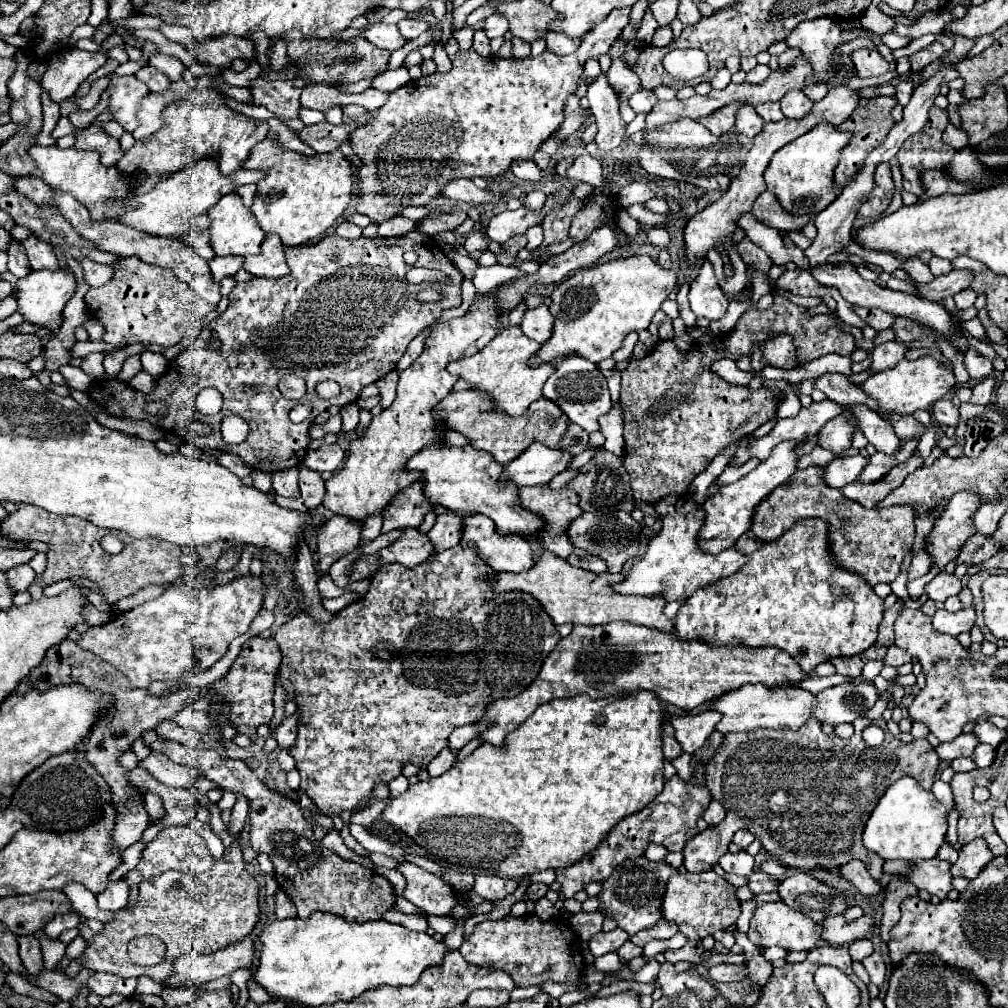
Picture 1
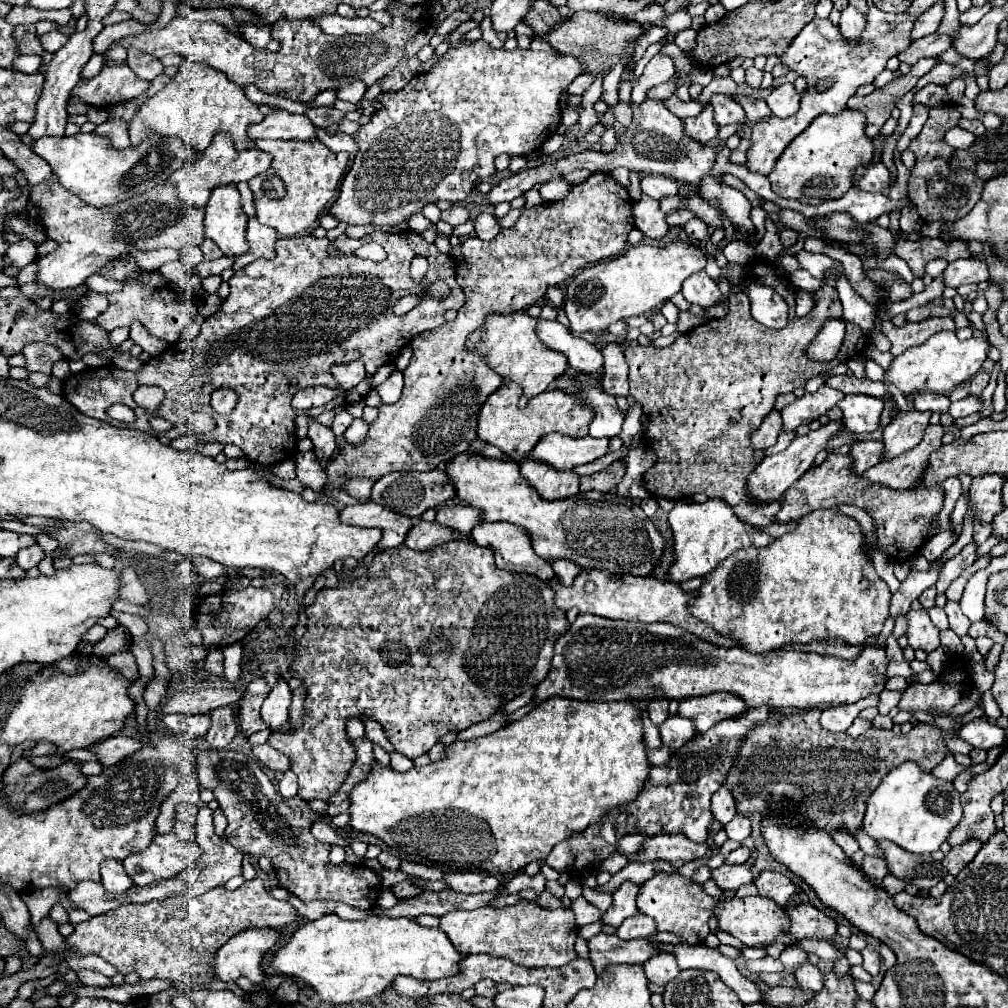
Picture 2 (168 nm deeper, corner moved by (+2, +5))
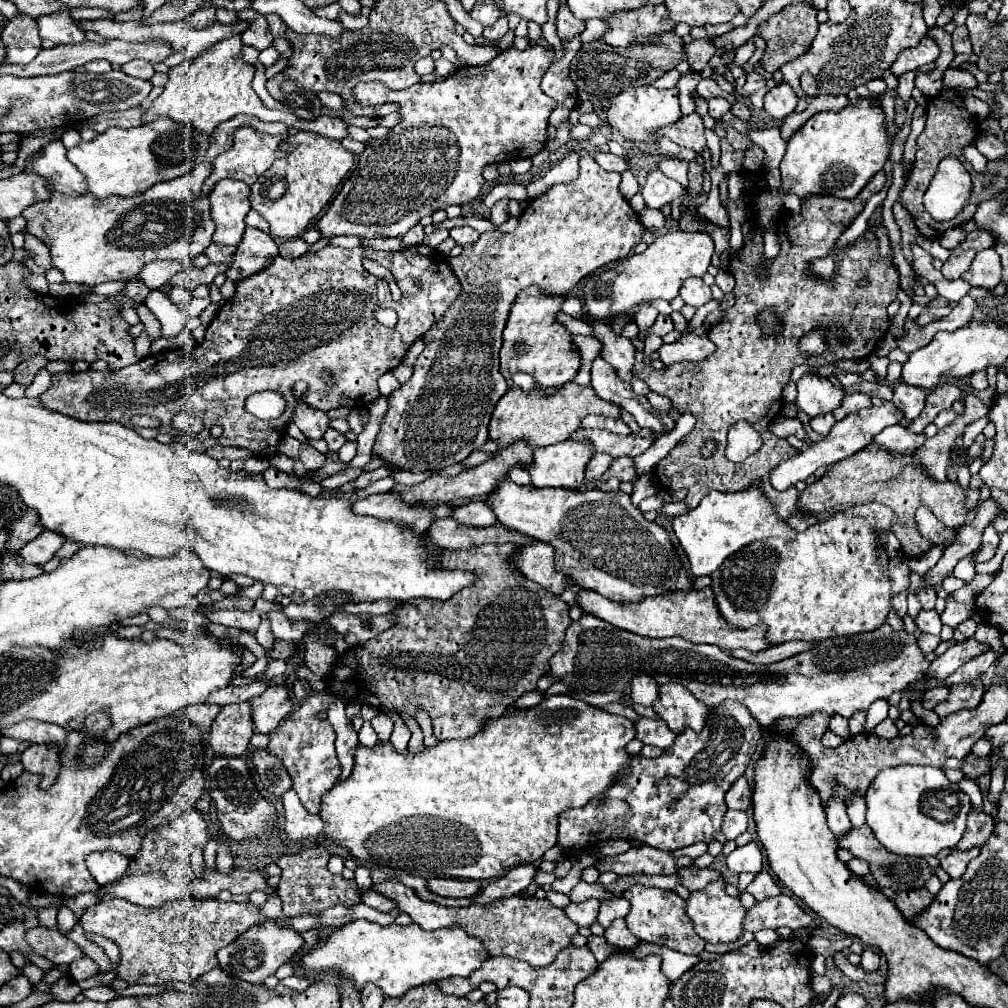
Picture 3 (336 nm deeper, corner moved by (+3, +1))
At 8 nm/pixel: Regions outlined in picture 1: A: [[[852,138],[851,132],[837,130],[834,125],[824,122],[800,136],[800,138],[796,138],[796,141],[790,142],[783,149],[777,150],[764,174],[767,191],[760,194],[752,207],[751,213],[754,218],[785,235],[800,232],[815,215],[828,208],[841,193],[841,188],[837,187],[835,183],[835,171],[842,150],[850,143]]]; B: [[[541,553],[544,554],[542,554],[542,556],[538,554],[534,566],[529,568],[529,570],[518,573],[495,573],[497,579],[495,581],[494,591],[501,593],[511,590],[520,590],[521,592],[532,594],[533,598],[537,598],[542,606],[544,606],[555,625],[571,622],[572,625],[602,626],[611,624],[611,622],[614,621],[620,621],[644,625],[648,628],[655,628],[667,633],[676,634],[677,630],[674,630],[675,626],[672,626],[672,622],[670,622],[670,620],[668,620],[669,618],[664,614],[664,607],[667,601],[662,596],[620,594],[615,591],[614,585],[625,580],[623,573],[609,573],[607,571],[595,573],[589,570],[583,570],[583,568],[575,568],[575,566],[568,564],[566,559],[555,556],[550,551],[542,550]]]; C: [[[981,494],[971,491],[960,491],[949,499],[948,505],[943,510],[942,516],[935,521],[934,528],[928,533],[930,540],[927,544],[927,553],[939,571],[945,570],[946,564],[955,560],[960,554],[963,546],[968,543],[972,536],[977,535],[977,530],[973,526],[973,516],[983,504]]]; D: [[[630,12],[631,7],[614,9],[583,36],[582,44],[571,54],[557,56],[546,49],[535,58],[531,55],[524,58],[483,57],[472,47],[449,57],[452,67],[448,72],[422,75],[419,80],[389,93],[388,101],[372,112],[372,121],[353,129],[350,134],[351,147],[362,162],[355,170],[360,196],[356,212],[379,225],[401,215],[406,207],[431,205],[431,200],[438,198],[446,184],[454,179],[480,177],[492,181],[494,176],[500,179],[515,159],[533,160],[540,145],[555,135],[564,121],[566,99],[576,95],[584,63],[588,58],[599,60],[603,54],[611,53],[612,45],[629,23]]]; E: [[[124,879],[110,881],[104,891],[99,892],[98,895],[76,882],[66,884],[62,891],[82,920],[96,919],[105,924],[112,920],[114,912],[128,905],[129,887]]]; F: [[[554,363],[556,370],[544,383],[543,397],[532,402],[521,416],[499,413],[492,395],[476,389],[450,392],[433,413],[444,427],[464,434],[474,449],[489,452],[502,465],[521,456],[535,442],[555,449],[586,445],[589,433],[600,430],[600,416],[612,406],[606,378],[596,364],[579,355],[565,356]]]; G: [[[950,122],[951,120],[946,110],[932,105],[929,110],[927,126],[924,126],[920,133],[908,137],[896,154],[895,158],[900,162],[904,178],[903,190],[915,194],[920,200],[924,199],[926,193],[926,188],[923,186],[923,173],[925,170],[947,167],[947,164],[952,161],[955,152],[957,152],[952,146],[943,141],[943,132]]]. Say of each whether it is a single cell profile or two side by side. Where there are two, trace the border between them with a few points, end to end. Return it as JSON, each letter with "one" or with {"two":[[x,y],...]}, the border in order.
{"A":{"two":[[767,191],[771,192],[787,211],[813,216]]},"B":"one","C":"one","D":"one","E":{"two":[[97,895],[95,897],[97,906],[100,909],[107,909],[113,913]]},"F":{"two":[[543,397],[551,399],[572,421],[588,433]]},"G":"one"}

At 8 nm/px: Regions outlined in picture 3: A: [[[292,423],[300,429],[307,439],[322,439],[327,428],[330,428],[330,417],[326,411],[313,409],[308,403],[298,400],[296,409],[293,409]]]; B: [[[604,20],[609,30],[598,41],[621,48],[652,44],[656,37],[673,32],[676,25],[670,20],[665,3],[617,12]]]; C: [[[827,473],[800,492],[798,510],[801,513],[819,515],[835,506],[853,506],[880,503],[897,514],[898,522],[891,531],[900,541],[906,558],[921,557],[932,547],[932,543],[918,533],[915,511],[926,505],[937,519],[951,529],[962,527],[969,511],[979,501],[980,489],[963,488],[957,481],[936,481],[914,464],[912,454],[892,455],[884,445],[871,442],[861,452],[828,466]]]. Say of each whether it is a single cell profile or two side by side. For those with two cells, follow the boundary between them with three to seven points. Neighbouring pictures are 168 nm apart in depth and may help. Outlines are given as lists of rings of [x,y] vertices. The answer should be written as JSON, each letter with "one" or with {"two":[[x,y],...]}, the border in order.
{"A":"one","B":"one","C":"one"}

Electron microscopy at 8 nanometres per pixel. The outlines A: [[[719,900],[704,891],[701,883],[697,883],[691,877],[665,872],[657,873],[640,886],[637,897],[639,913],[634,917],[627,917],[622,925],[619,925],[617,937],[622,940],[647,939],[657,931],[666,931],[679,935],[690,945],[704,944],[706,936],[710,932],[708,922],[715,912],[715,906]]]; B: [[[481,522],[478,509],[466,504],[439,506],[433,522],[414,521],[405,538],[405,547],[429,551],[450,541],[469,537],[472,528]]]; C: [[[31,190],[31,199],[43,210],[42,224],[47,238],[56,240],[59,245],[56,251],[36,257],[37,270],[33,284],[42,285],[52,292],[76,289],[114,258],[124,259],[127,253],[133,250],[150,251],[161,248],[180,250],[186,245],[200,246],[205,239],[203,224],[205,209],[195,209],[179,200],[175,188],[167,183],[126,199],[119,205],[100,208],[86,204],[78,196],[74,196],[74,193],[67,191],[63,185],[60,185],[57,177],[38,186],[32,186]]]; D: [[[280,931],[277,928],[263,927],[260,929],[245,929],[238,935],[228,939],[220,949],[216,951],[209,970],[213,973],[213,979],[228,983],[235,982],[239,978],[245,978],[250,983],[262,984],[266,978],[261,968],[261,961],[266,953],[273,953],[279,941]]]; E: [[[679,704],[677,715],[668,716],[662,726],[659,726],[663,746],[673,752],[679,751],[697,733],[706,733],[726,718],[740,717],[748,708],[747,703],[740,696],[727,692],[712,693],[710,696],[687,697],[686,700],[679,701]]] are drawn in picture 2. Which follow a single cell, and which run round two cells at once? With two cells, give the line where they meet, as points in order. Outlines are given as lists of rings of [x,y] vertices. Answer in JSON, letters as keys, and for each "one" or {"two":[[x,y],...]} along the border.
{"A":{"two":[[639,912],[650,916],[654,920],[657,930]]},"B":{"two":[[435,520],[451,528],[466,536]]},"C":"one","D":"one","E":{"two":[[677,715],[691,719],[697,732]]}}

